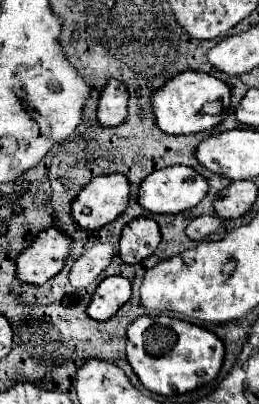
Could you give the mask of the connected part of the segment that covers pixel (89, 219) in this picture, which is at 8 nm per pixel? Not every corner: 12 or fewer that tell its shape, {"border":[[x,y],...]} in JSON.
{"border":[[121,175],[89,181],[71,203],[83,231],[115,221],[129,201]]}

